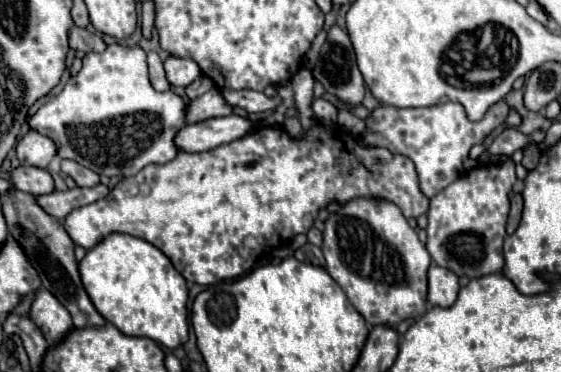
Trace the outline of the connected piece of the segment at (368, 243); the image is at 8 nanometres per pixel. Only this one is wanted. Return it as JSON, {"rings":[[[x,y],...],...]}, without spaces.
{"rings":[[[375,198],[343,204],[325,222],[323,256],[329,276],[345,290],[349,302],[369,326],[389,326],[427,312],[427,270],[431,256],[407,224],[401,210]]]}

